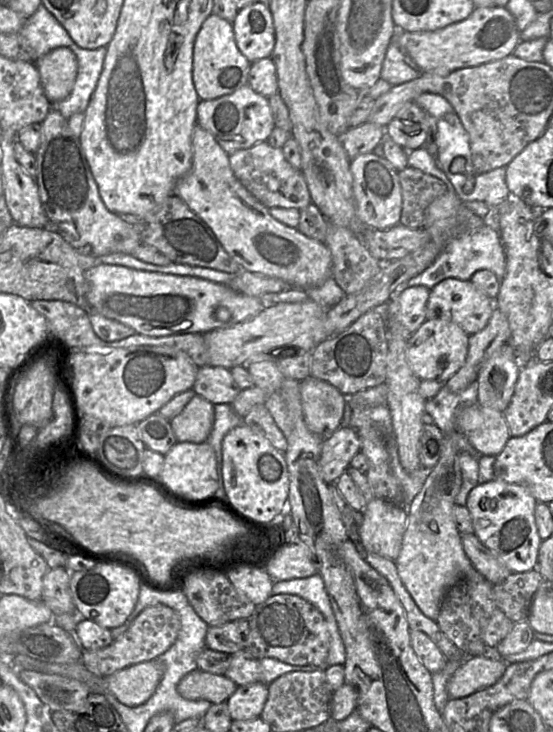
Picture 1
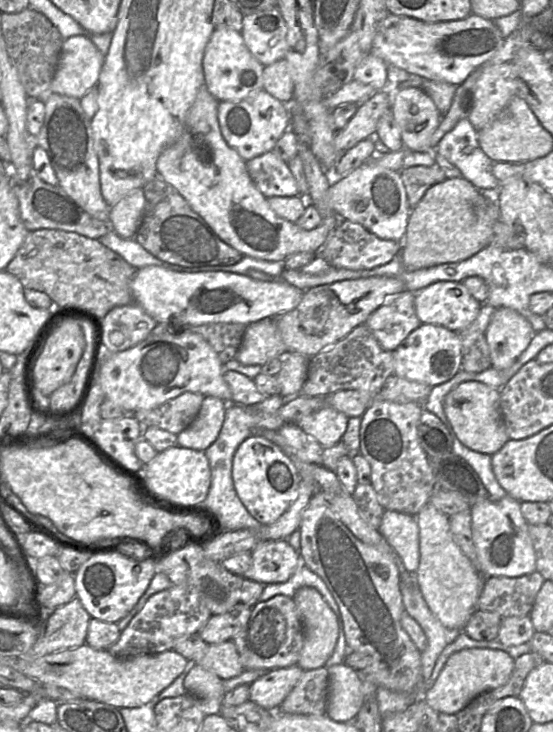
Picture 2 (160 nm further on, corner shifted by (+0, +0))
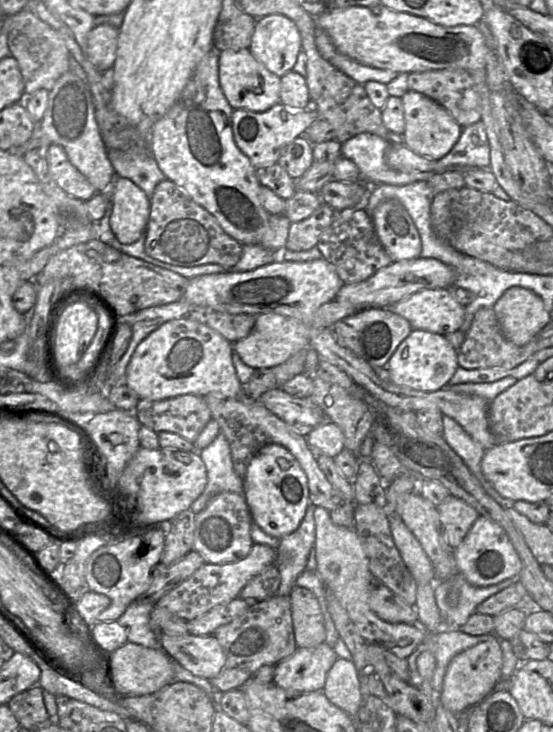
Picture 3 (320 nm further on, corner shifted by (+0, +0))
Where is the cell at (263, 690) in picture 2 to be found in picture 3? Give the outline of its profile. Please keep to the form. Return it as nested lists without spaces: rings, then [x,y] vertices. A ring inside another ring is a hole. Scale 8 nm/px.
[[[326,642],[311,648],[297,648],[288,658],[275,665],[273,682],[275,685],[292,692],[307,693],[322,690],[326,676],[334,662],[339,658]]]

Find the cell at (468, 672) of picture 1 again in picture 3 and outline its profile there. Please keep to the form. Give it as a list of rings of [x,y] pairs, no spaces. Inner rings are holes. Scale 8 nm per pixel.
[[[497,636],[458,653],[447,667],[442,690],[438,696],[439,703],[453,714],[460,714],[475,706],[488,696],[500,681],[502,664],[502,651]]]

